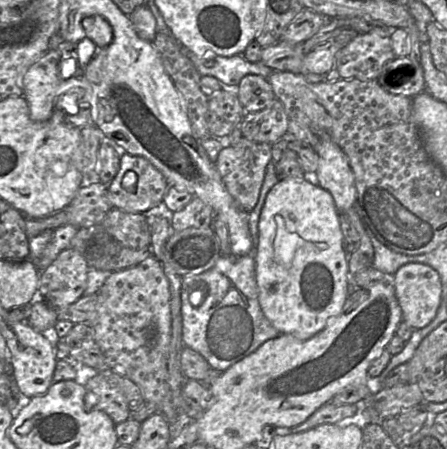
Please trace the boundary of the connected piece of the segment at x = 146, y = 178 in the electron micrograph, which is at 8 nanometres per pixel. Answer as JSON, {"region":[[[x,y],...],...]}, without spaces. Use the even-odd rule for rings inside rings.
{"region":[[[123,154],[119,171],[107,187],[112,208],[129,213],[144,213],[163,201],[169,185],[162,173],[146,158]],[[128,171],[137,174],[135,191],[122,186],[122,179]]]}

